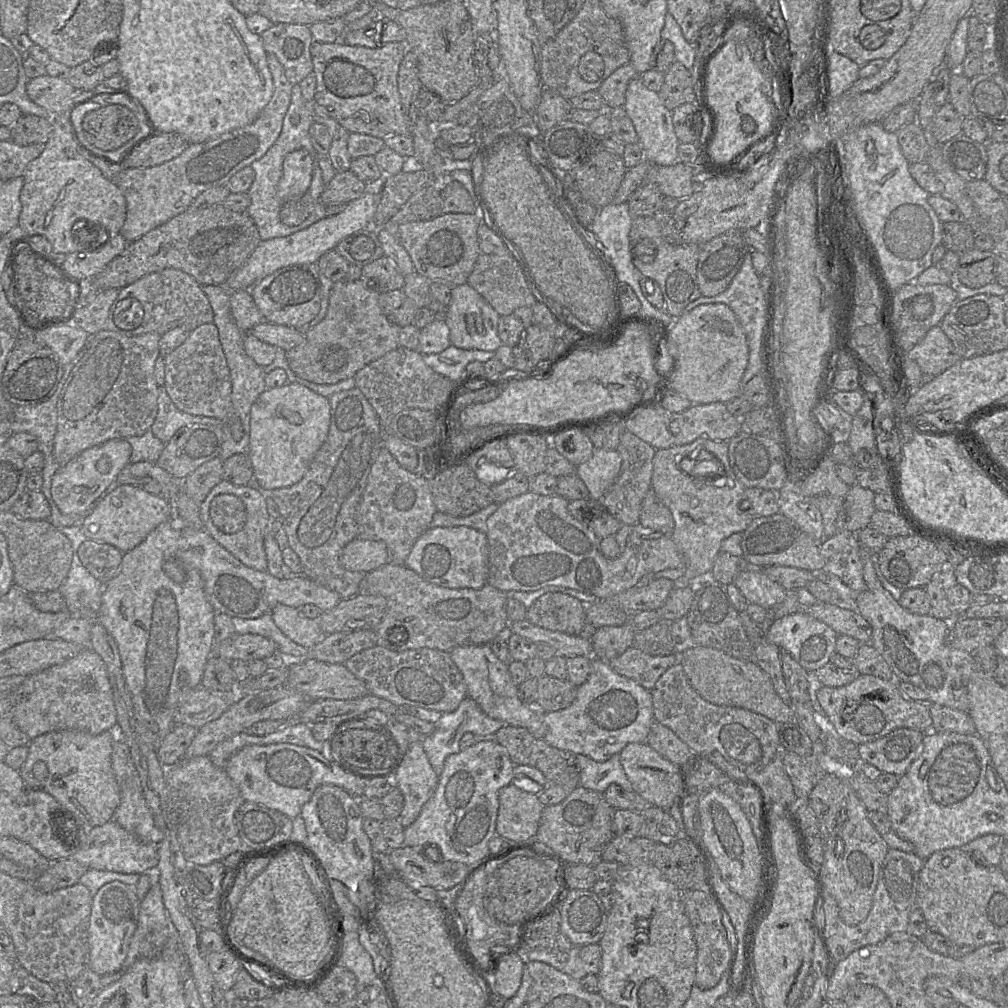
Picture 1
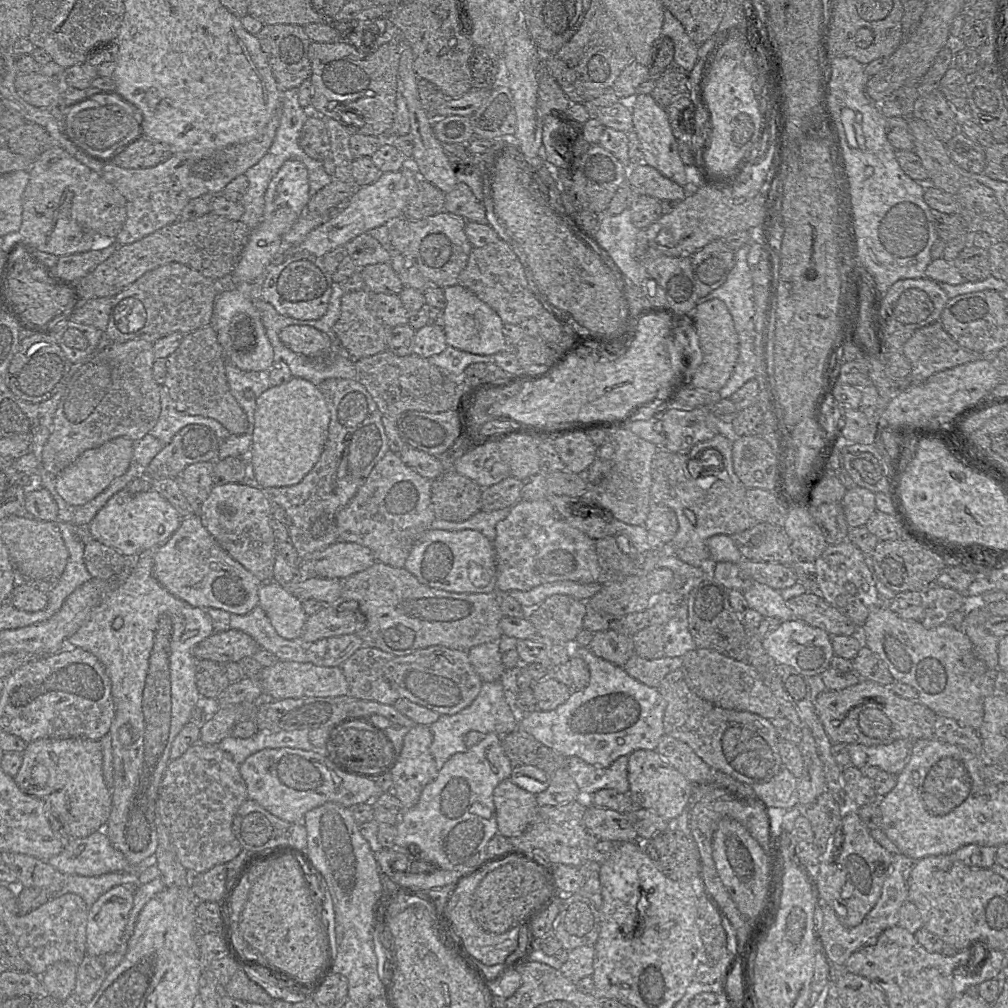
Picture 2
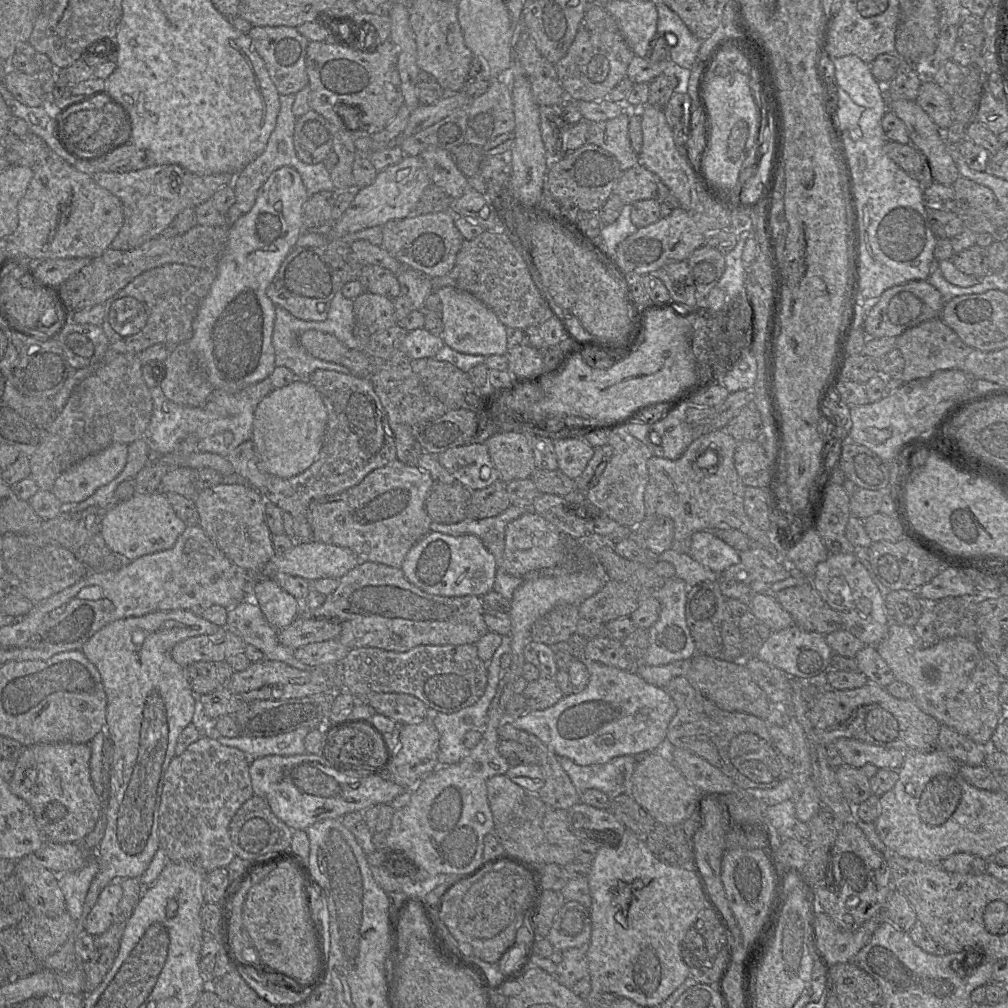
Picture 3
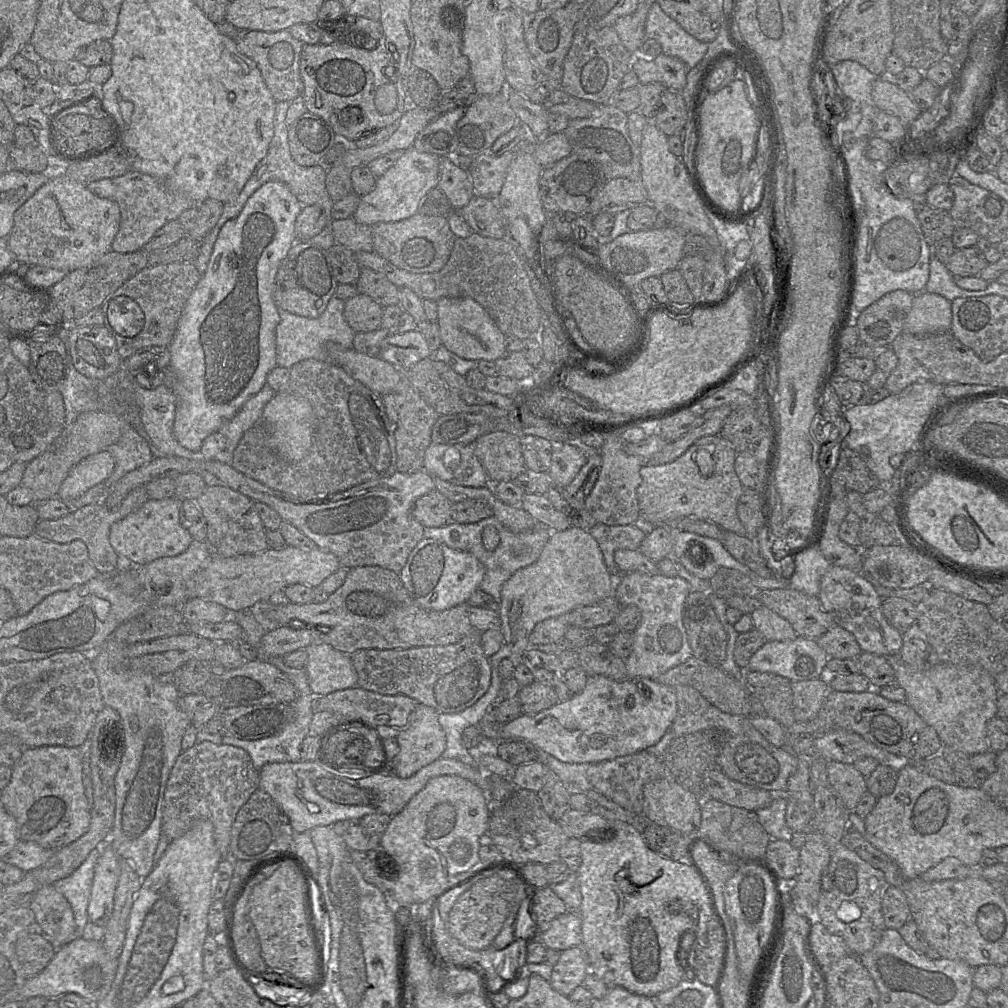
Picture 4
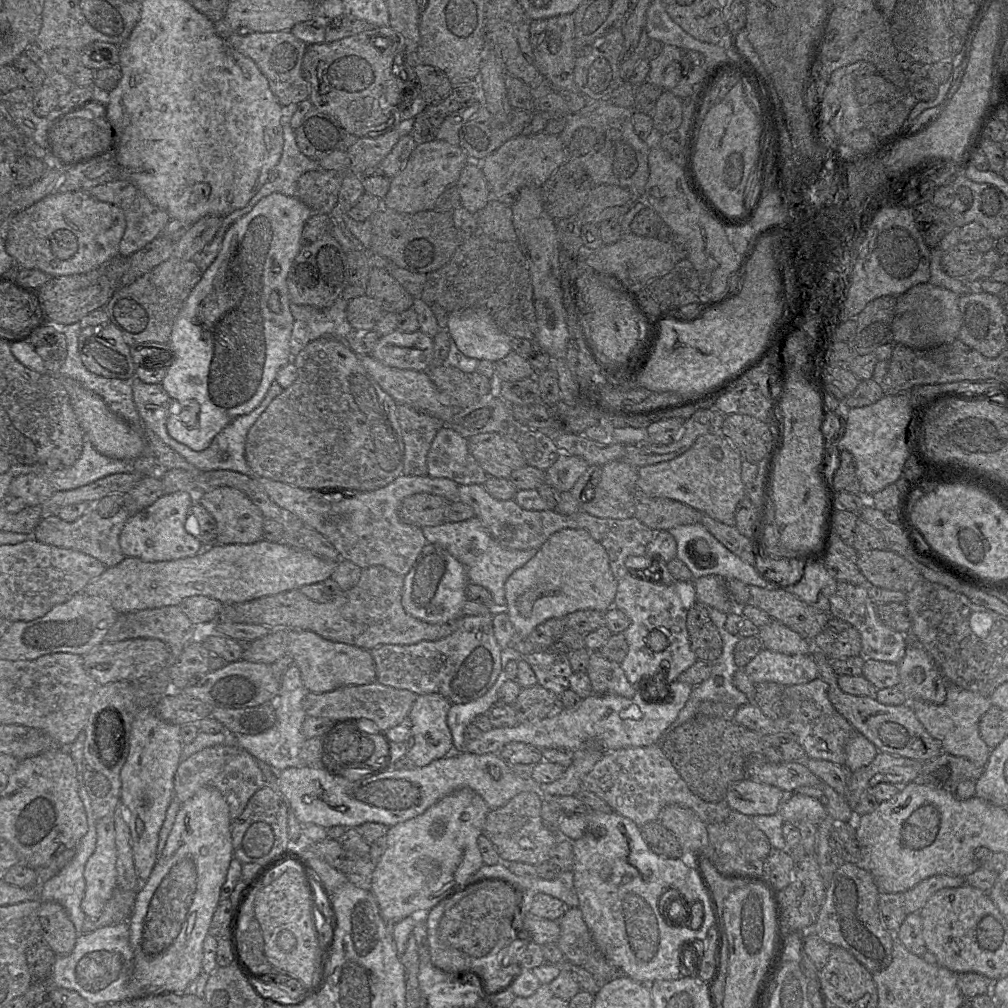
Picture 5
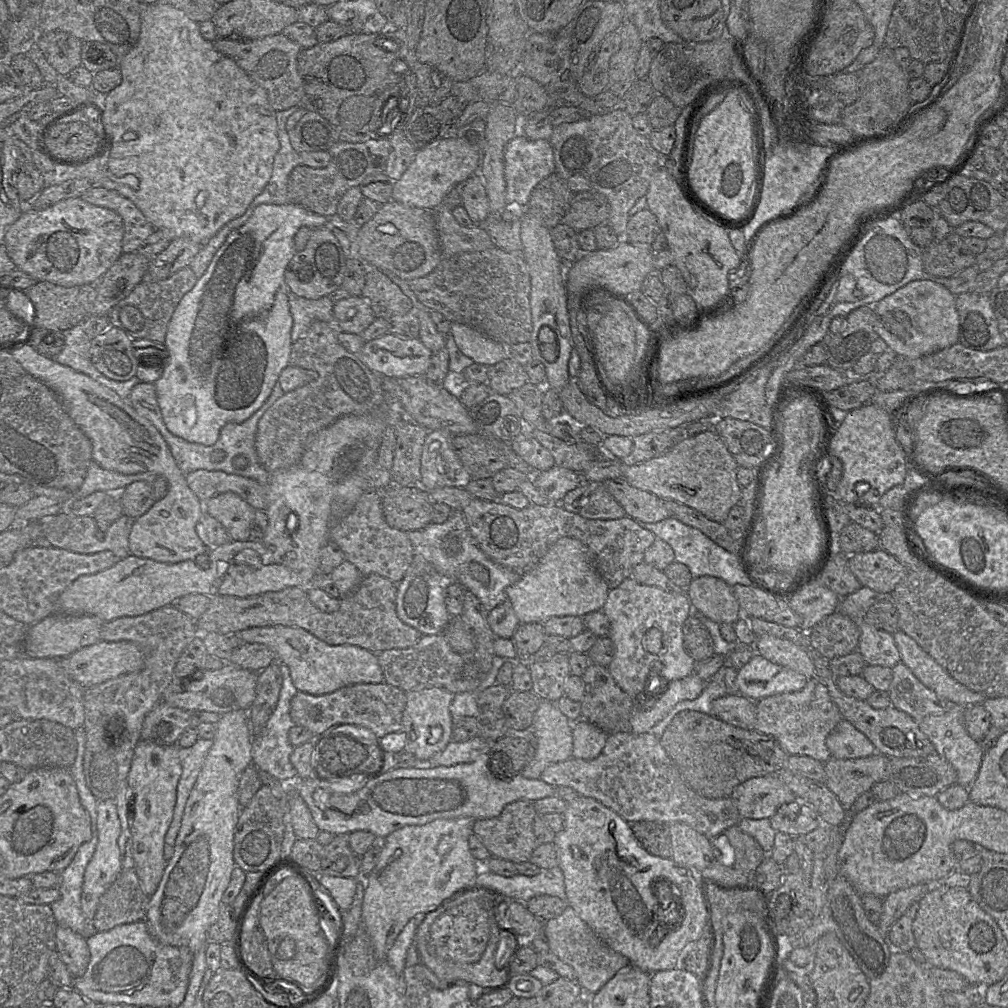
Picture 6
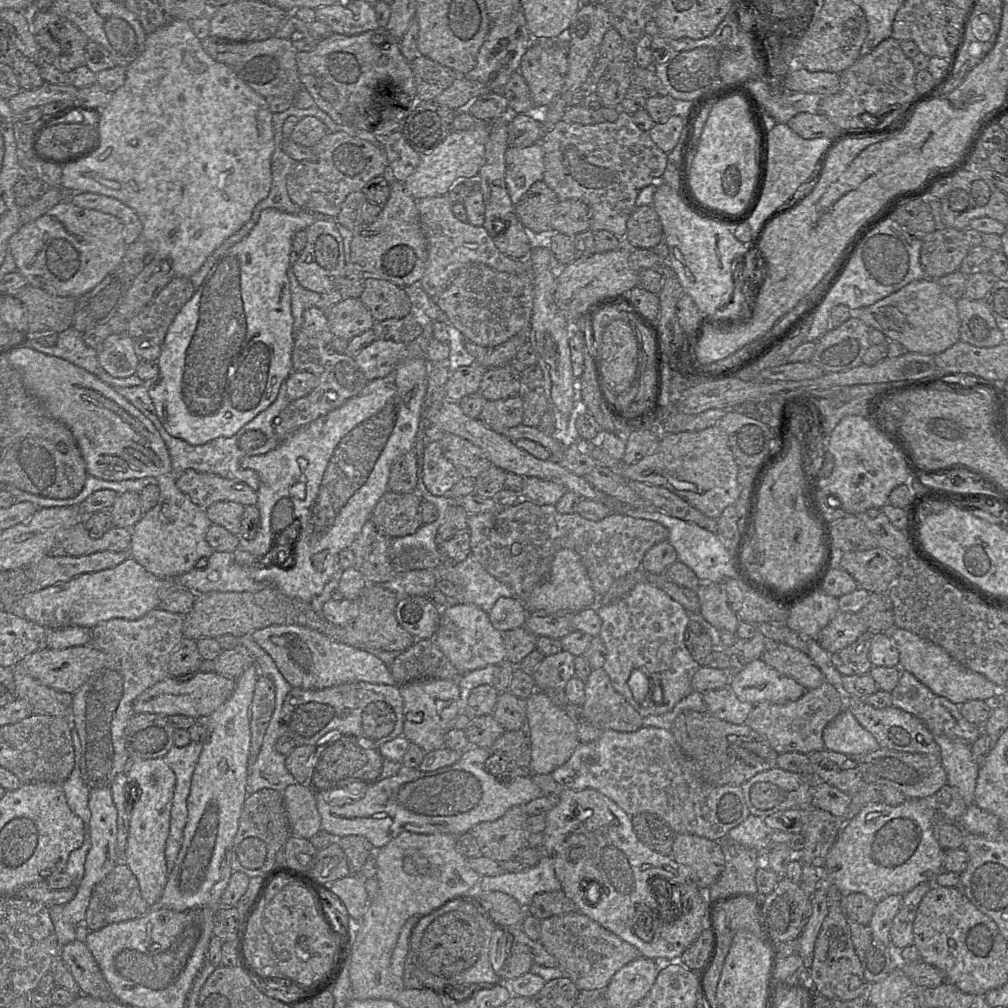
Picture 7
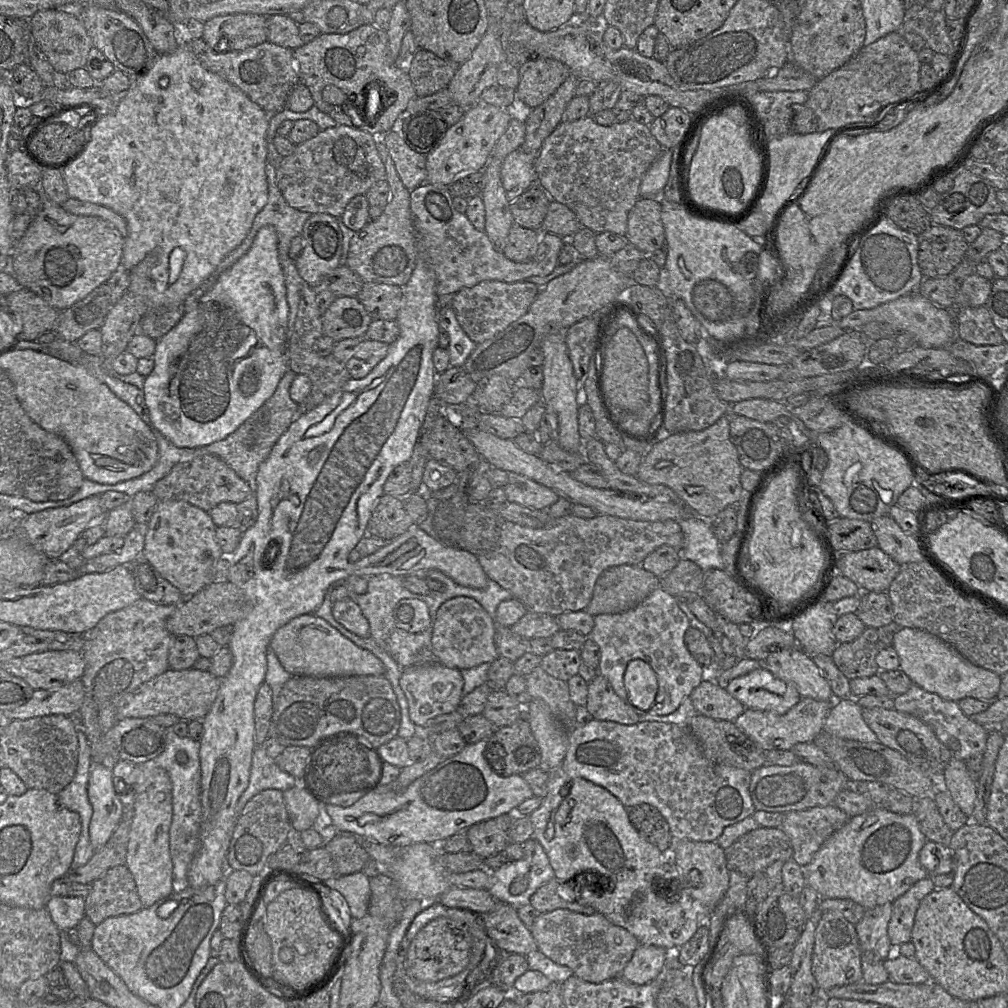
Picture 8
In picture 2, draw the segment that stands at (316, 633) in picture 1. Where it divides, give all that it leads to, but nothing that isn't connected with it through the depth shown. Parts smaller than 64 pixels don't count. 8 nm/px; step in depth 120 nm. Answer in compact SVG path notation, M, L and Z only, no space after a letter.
M273 579L260 585L258 598L259 606L278 635L287 640L300 640L308 618L302 608L302 601Z

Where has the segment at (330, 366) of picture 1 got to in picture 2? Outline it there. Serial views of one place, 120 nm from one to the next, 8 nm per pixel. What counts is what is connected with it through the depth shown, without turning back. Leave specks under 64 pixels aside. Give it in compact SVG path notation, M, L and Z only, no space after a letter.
M367 289L345 292L341 299L340 317L333 327L334 336L340 340L353 363L387 349L389 330L391 328L371 311L369 298L370 292Z

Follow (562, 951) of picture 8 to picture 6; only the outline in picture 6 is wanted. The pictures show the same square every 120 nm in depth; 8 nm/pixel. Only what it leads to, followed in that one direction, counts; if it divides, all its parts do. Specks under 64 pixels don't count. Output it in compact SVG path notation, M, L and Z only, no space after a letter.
M571 906L557 917L544 921L544 933L549 950L576 972L577 982L586 995L598 992L621 969L631 965L629 959L606 945L592 929L575 913Z

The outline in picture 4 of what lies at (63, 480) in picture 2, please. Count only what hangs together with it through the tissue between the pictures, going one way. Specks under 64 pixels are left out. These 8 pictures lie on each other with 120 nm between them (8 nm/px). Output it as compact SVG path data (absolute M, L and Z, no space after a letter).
M108 451L88 456L79 462L62 482L57 497L72 500L103 482L113 472L114 459Z

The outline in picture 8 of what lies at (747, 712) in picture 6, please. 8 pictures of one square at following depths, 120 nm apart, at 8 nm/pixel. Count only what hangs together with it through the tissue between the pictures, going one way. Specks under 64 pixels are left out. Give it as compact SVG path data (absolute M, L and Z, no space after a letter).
M707 677L691 692L690 699L698 714L716 720L734 722L746 707L734 698L725 688L716 683L713 677Z

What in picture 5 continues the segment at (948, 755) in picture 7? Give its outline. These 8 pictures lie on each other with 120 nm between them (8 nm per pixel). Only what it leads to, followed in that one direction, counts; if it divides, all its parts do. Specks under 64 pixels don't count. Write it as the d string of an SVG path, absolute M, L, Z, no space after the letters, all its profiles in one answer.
M948 683L946 699L942 704L927 701L910 701L909 704L926 731L940 742L943 752L985 767L991 749L980 736L979 720L992 706L989 697Z

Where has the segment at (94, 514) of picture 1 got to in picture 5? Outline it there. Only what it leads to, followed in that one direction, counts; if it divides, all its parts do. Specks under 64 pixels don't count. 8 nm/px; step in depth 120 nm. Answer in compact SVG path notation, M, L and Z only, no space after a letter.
M175 492L163 494L152 505L139 510L127 521L120 533L119 545L123 554L152 563L196 556L203 550L202 544L184 528L195 502L195 493Z

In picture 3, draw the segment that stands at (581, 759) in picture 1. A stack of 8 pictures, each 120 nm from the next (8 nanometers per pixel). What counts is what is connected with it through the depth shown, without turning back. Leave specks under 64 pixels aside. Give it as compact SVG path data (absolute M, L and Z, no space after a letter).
M649 753L614 757L607 763L581 766L571 759L558 756L562 768L579 793L597 789L609 795L628 794L628 781L634 767Z

